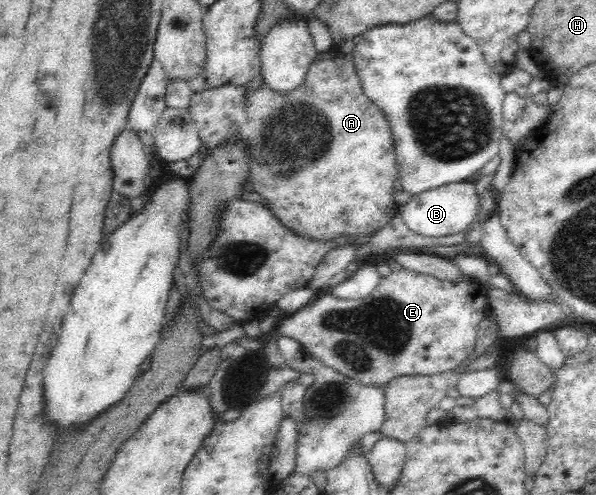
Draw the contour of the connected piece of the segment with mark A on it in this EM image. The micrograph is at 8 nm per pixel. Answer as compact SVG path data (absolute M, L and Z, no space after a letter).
M338 48L317 54L303 85L289 93L276 93L260 85L244 99L244 87L224 85L192 92L189 113L199 130L201 142L211 151L236 135L247 144L250 168L247 180L264 197L265 206L288 228L316 240L336 236L374 235L399 212L394 201L394 181L399 178L394 138L382 110L365 94L354 58Z

